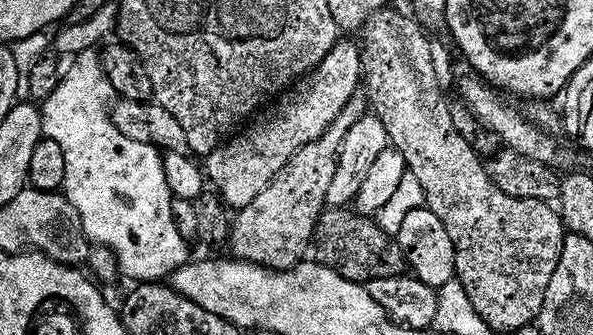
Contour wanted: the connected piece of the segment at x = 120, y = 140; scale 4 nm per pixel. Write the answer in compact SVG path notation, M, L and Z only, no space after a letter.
M95 50L84 51L73 58L72 69L61 78L55 91L41 106L42 131L48 140L55 140L64 153L64 181L62 189L82 217L84 231L97 246L110 249L116 255L121 276L131 277L134 283L158 283L168 279L181 265L191 260L191 247L177 230L172 217L174 196L170 194L164 175L163 154L156 147L136 143L124 135L112 120L114 89L103 76L102 62Z

